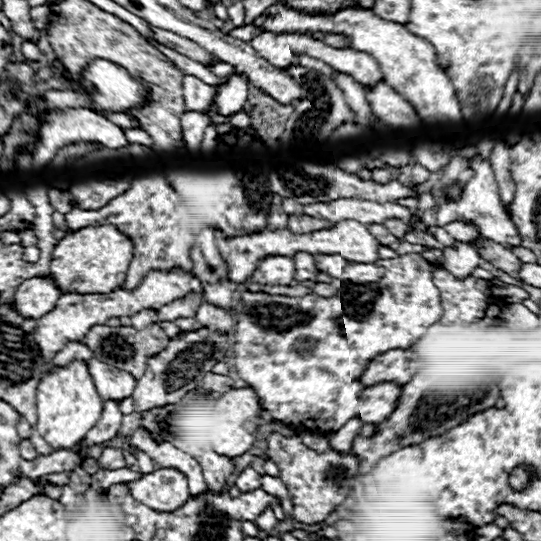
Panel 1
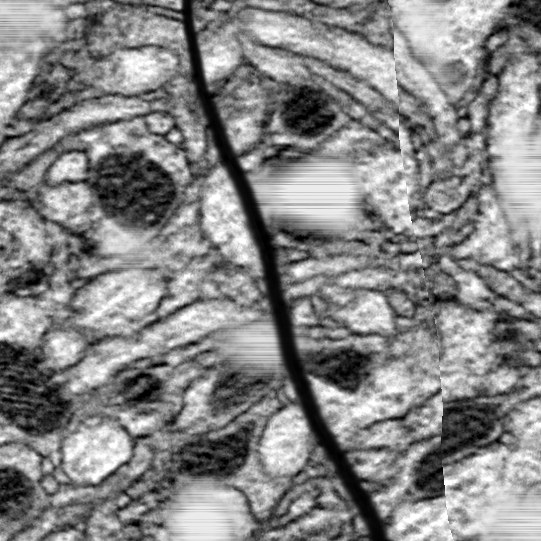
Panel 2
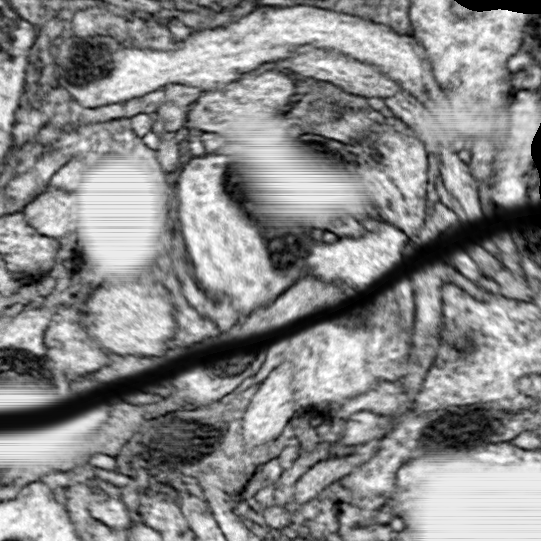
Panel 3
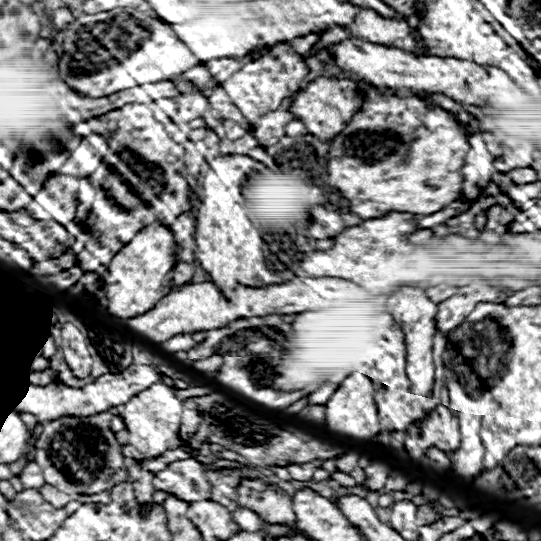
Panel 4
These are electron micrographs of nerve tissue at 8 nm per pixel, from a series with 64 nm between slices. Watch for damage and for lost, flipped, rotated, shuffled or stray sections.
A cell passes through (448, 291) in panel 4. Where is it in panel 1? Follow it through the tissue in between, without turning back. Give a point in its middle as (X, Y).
(383, 235)

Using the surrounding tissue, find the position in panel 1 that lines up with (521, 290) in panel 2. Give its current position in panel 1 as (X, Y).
(509, 258)

